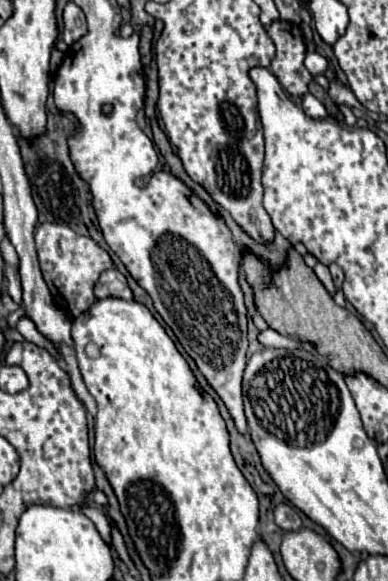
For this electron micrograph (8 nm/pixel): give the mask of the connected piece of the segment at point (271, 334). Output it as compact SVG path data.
M274 329L262 331L262 333L258 335L258 339L260 339L260 343L262 343L264 347L286 347L286 349L296 349L296 347L300 345L296 339L284 337L284 335L276 333Z

